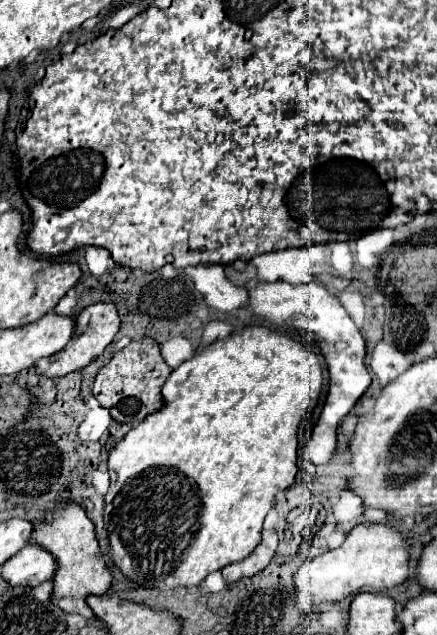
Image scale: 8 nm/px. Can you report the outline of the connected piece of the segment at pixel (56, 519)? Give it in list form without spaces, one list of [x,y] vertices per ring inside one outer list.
[[[61,500],[57,508],[39,524],[35,524],[31,532],[31,544],[51,552],[57,562],[51,602],[57,604],[63,612],[81,614],[85,618],[93,618],[91,608],[87,606],[87,596],[103,596],[111,586],[111,572],[105,566],[105,560],[99,552],[99,544],[95,538],[93,522],[87,518],[85,510],[73,500]]]

